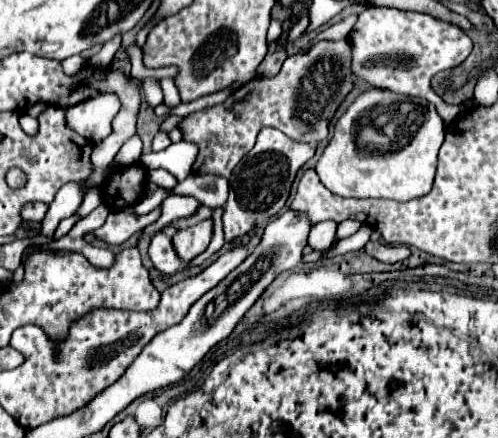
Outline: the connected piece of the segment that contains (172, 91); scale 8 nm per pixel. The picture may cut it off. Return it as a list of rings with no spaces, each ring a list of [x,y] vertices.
[[[160,80],[158,84],[160,84],[162,92],[164,92],[164,104],[172,106],[172,108],[178,106],[180,104],[180,94],[178,94],[178,88],[176,88],[174,80]]]

